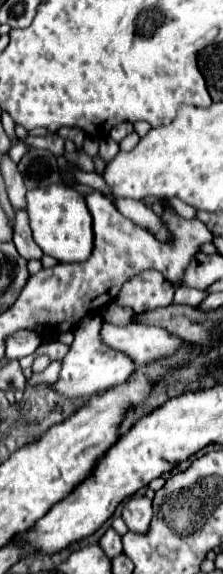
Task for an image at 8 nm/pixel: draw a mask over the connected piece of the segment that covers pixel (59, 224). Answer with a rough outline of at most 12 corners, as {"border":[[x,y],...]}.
{"border":[[70,186],[26,194],[34,242],[58,262],[94,248],[92,216]]}

